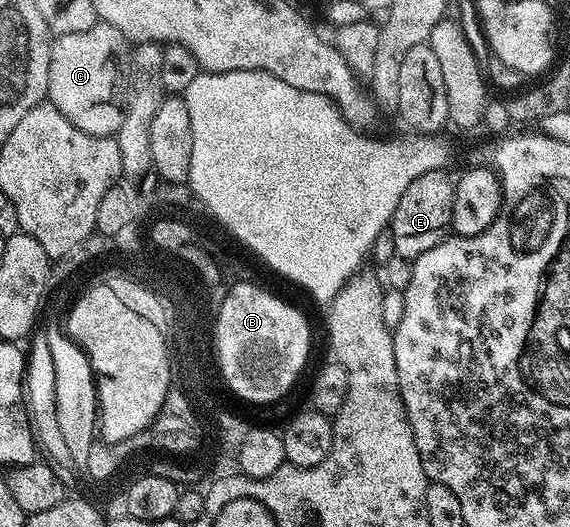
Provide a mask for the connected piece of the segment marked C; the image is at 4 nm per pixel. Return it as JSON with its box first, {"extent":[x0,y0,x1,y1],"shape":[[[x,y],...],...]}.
{"extent":[48,20,127,138],"shape":[[[100,20],[87,28],[87,32],[59,34],[53,38],[48,101],[52,102],[56,110],[63,112],[63,116],[67,116],[67,120],[71,120],[75,128],[91,136],[108,138],[116,135],[117,129],[123,124],[123,110],[120,105],[113,103],[113,89],[117,86],[117,57],[124,46],[127,46],[127,39],[119,32],[119,28]]]}

